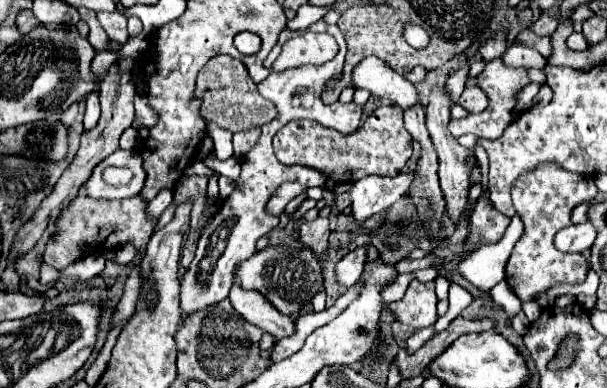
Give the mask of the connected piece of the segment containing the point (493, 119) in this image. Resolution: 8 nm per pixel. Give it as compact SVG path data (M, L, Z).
M492 59L490 63L486 63L484 71L476 77L476 85L488 95L488 107L482 113L476 115L468 115L464 119L450 119L450 133L454 139L472 133L476 137L484 137L484 139L498 139L498 135L502 135L502 131L508 127L508 113L514 109L516 105L516 95L518 91L522 91L526 85L530 85L528 79L528 71L524 67L508 67L502 63L502 59Z

